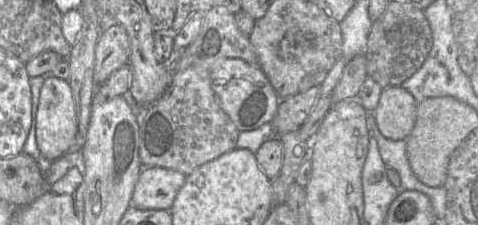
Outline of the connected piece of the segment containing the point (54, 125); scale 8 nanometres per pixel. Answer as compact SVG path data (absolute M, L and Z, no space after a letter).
M49 75L40 90L36 115L36 141L42 156L50 161L60 158L73 145L77 134L77 117L73 94L67 80Z

